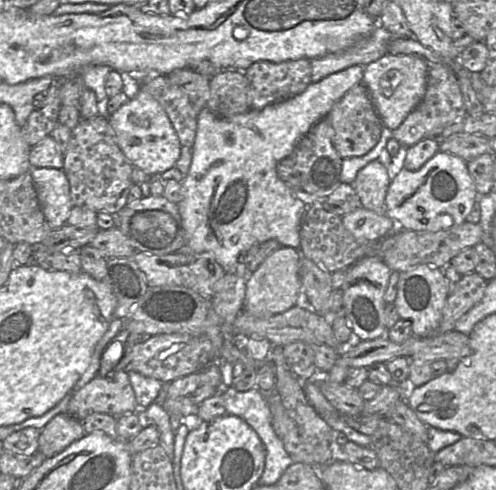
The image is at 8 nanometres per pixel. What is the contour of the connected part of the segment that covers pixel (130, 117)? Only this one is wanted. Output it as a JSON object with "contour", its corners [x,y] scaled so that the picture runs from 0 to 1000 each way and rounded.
{"contour":[[[280,176],[254,180],[268,194],[234,229],[218,239],[238,298],[270,343],[280,343],[304,361],[323,359],[355,341],[367,296],[357,271],[325,212]]]}

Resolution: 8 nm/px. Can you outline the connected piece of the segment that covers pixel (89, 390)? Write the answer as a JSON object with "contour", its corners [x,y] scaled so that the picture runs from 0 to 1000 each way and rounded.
{"contour":[[[252,755],[222,757],[212,767],[196,765],[157,796],[141,814],[135,845],[165,859],[188,843],[240,851],[276,843],[272,802]]]}

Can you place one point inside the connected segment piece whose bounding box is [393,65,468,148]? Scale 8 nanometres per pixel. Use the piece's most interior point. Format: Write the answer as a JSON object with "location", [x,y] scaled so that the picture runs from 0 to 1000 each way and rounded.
{"location":[893,212]}

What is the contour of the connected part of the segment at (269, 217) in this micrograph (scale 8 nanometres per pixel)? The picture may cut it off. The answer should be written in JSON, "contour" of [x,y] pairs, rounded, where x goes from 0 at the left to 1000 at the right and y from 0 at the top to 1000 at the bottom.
{"contour":[[[714,133],[629,167],[617,184],[577,206],[536,216],[528,224],[504,222],[462,241],[435,237],[419,218],[399,235],[399,259],[387,304],[387,331],[367,371],[367,406],[359,414],[375,478],[373,510],[403,518],[423,514],[456,557],[474,557],[490,522],[516,498],[554,488],[569,502],[599,510],[607,502],[607,463],[621,420],[621,404],[597,398],[563,363],[558,335],[587,318],[601,290],[671,216],[716,173],[732,165],[734,137]]]}

